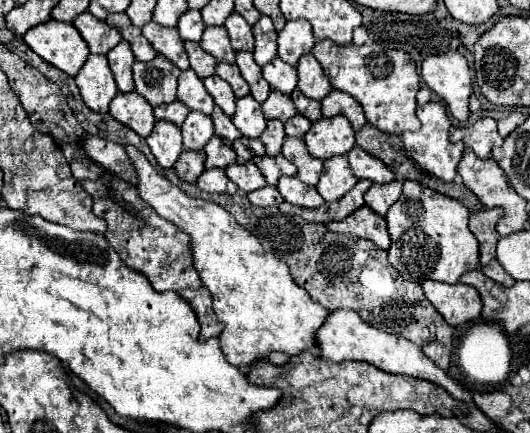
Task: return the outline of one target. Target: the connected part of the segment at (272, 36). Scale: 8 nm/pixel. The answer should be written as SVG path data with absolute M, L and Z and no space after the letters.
M260 16L260 20L252 26L254 28L254 60L258 66L266 66L270 60L276 58L276 30L268 16Z

